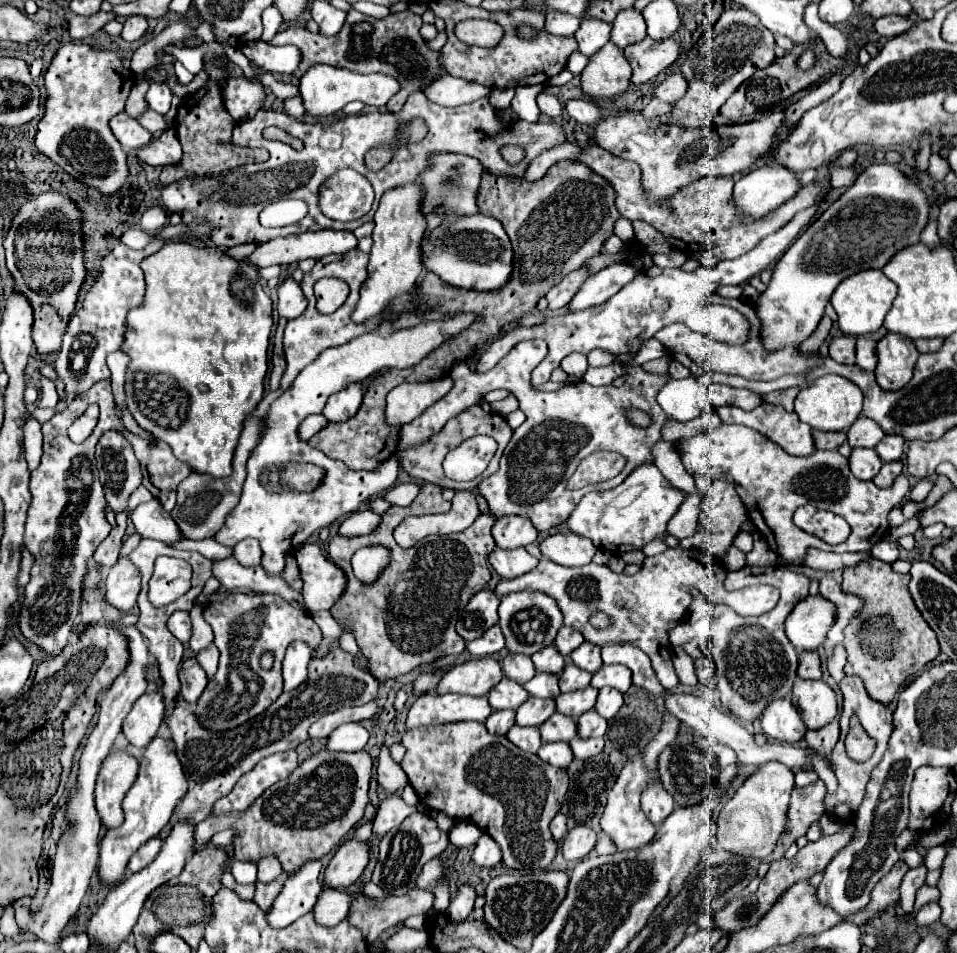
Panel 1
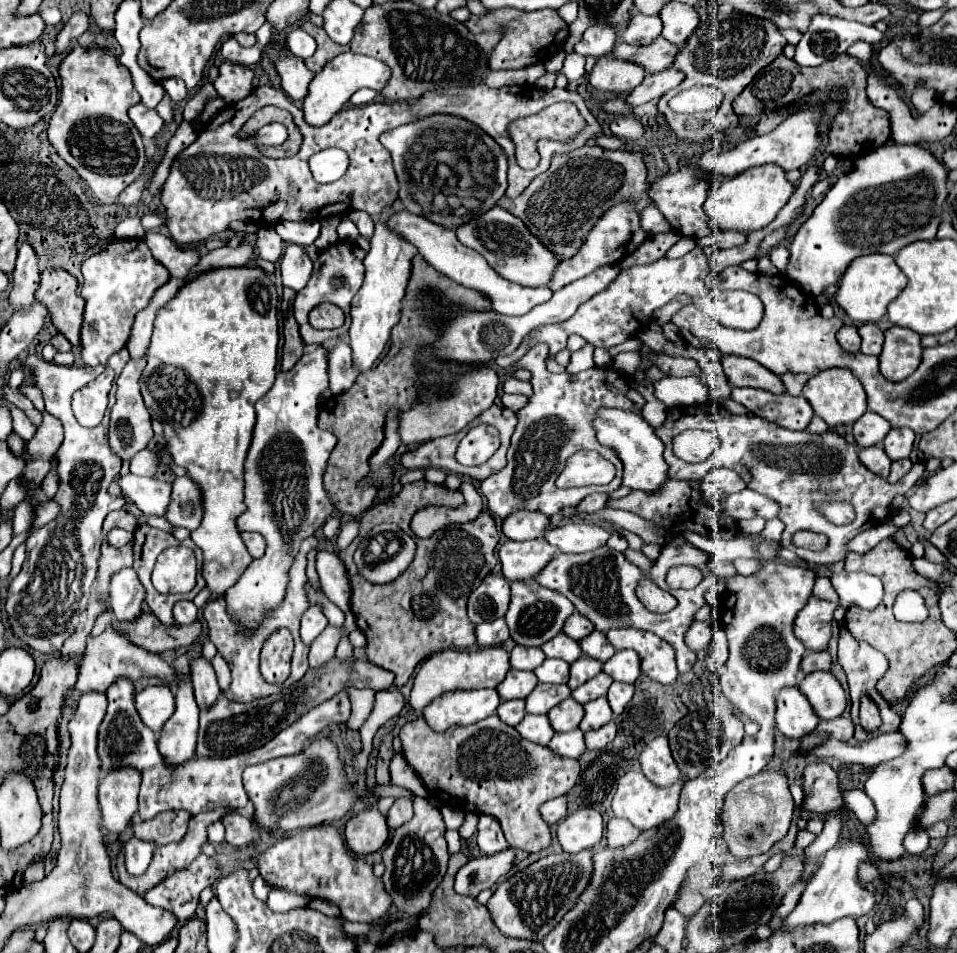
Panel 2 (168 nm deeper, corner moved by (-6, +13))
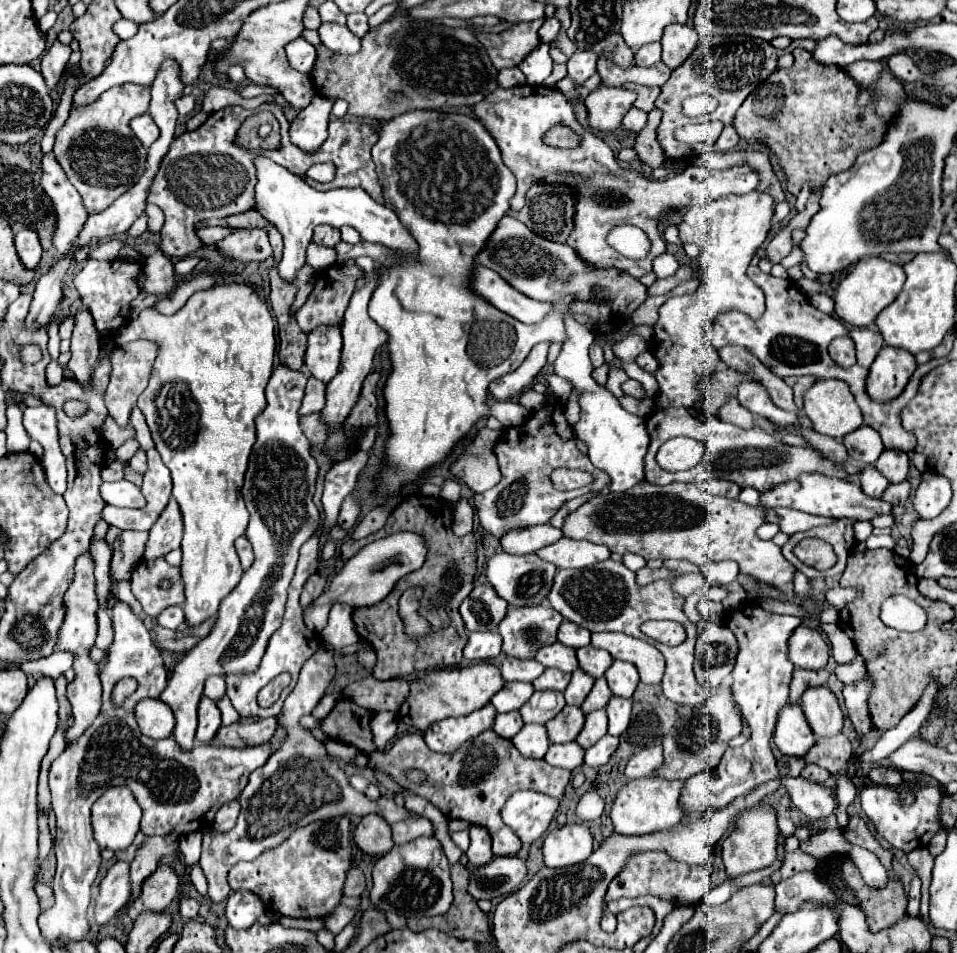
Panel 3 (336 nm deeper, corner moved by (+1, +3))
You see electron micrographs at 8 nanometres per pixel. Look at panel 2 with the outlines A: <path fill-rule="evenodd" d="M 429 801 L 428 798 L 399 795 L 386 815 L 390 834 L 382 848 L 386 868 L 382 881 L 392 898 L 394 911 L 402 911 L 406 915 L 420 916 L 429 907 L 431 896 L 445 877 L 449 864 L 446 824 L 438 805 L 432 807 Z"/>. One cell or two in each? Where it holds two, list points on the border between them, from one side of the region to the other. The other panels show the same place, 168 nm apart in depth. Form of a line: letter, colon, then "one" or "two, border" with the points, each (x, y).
A: two, border (412, 796), (413, 815), (411, 819), (390, 831)

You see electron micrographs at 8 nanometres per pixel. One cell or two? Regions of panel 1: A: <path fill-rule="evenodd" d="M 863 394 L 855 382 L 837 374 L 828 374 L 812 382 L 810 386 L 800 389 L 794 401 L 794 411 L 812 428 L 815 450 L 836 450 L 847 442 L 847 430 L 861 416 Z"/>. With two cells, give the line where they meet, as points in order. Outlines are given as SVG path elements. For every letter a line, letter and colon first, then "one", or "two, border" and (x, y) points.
A: two, border (813, 431), (817, 429), (844, 431), (846, 433)

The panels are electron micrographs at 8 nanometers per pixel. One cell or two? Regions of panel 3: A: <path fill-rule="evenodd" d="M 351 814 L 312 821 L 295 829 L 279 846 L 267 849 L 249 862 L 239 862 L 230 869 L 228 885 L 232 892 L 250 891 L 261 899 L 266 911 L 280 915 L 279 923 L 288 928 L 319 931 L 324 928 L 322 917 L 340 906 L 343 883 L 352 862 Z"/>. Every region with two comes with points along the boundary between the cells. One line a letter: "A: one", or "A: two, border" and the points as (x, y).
A: two, border (280, 916), (300, 917), (320, 918)

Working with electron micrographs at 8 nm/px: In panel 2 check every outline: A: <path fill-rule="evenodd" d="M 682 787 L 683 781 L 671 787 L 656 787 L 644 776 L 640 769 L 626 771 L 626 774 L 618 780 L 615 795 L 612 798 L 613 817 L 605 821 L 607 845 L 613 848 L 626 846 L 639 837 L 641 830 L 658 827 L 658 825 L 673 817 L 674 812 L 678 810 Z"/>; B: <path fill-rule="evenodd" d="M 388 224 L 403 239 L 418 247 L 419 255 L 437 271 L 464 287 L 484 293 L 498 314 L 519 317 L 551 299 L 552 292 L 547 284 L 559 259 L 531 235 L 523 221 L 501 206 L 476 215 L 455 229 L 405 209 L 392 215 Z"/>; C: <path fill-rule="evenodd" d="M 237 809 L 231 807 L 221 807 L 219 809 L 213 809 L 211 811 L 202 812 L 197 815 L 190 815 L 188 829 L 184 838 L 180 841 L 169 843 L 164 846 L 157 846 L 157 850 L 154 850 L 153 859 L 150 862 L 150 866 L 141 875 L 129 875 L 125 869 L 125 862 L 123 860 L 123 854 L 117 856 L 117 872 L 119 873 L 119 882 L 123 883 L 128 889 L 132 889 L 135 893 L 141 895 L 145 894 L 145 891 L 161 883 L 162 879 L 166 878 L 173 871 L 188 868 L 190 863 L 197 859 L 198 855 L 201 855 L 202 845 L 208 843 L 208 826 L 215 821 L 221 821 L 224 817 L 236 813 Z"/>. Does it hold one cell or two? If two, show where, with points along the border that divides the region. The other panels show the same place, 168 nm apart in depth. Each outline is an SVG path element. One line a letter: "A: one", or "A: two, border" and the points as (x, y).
A: two, border (613, 816), (625, 818), (640, 830)
B: two, border (454, 229), (455, 236), (465, 246), (475, 250), (500, 276), (524, 286), (546, 286)
C: one

